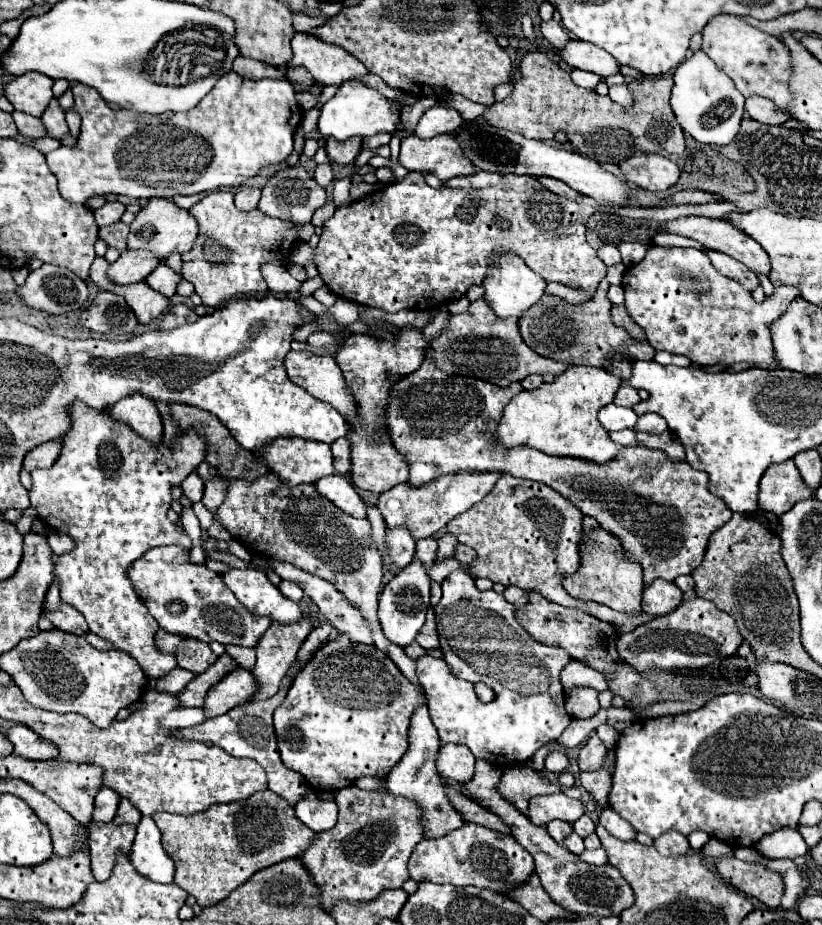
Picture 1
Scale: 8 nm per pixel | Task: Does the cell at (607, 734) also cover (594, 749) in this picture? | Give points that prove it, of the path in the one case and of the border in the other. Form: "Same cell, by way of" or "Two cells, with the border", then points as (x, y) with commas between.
Two cells, with the border (595, 734), (597, 735), (597, 737), (599, 737), (599, 739), (601, 739), (601, 741), (603, 741), (605, 747), (609, 752)

